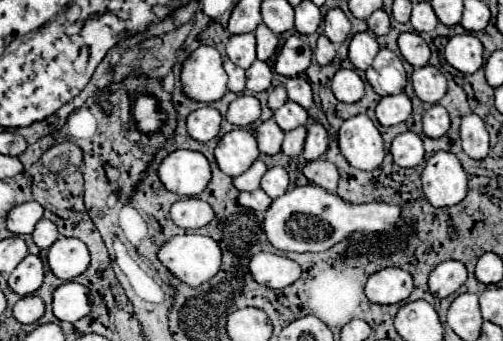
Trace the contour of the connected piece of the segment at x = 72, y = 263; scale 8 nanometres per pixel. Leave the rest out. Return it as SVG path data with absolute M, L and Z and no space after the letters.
M60 237L48 249L48 265L52 273L64 281L72 281L88 269L90 255L86 245L74 237Z

